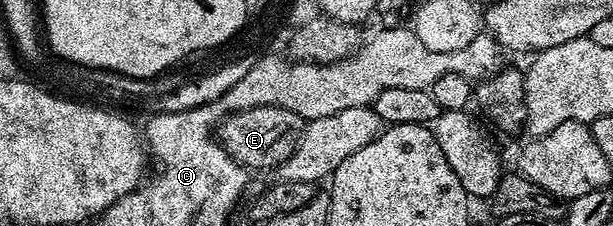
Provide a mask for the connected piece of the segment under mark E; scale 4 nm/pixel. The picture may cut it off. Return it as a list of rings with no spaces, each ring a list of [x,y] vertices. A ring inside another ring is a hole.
[[[260,106],[226,114],[219,123],[219,141],[239,165],[253,170],[269,170],[281,165],[295,152],[297,141],[307,125],[293,110],[282,106]]]

